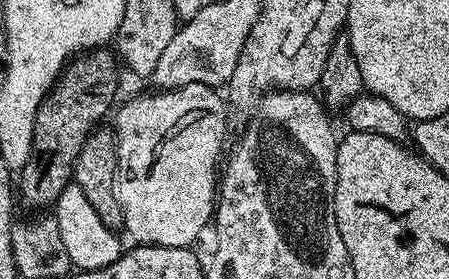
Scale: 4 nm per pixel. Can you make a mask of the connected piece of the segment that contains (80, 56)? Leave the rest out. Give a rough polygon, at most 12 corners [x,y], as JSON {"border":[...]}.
{"border":[[103,46],[74,55],[38,109],[19,168],[27,206],[54,206],[85,136],[118,102]]}

